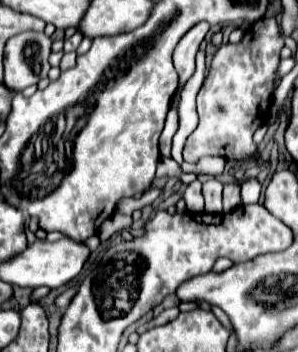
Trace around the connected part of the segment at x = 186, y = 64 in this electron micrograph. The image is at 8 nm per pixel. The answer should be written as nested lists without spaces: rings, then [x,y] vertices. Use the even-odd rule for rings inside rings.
[[[200,21],[180,39],[174,51],[174,67],[180,75],[180,85],[186,83],[186,79],[194,73],[194,57],[208,31],[210,31],[210,25],[206,25],[206,21]]]

